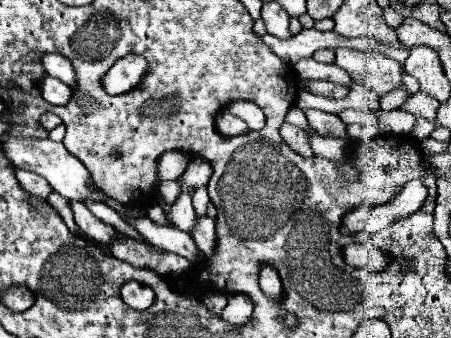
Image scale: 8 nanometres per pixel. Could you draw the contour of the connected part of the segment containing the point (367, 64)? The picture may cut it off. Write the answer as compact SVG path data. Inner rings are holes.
M337 48L335 64L349 72L351 80L357 80L377 92L387 94L401 84L401 64L387 58L381 52L363 52L355 48Z

